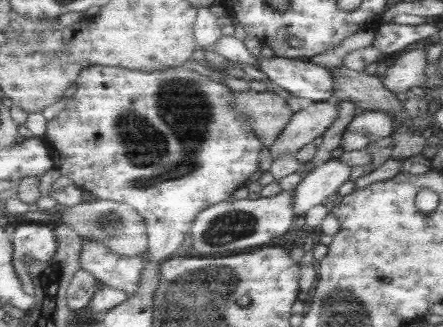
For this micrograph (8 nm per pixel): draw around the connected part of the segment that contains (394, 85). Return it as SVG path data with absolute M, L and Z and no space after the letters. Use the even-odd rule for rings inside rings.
M426 48L412 49L406 52L397 53L387 61L387 68L384 71L381 82L385 84L385 88L393 93L404 93L406 90L413 89L419 91L426 89L425 87L425 60Z

